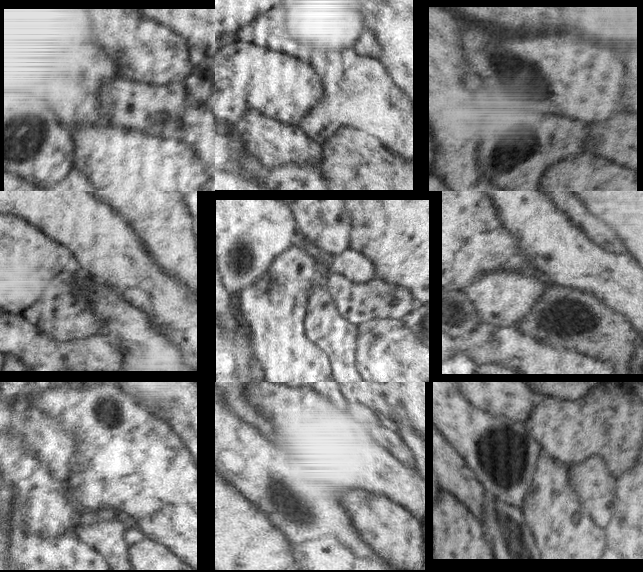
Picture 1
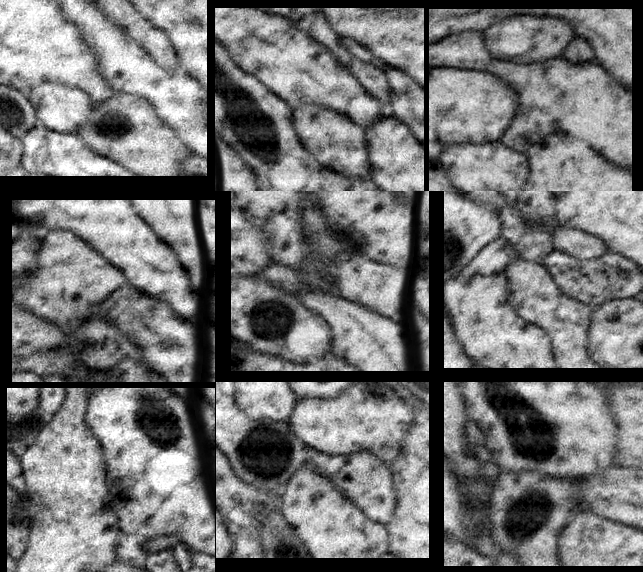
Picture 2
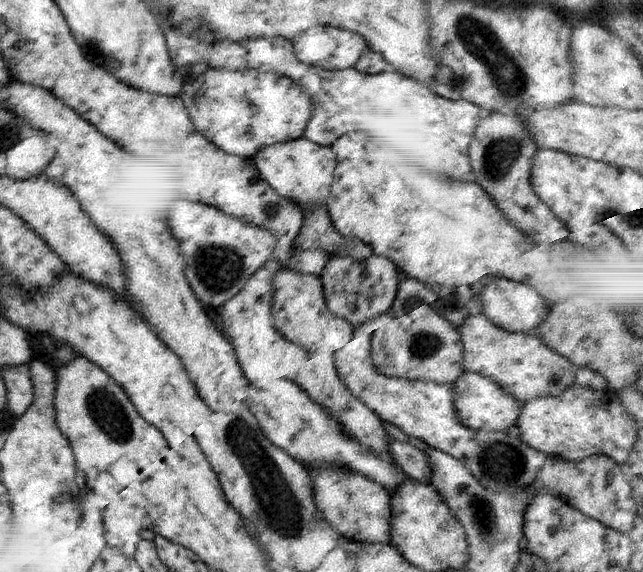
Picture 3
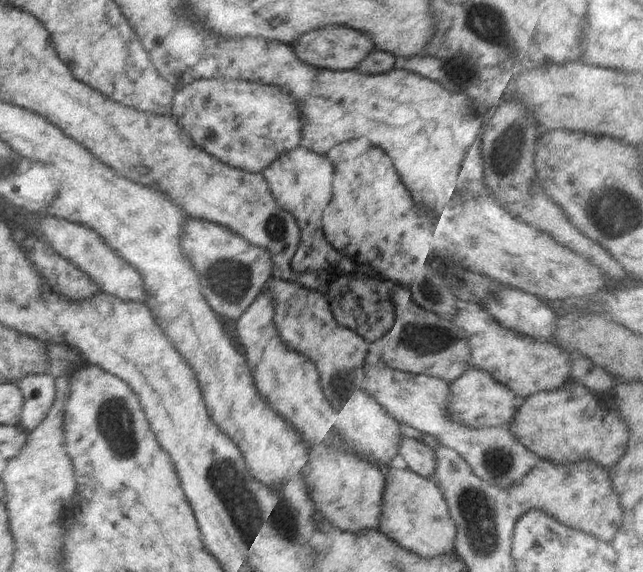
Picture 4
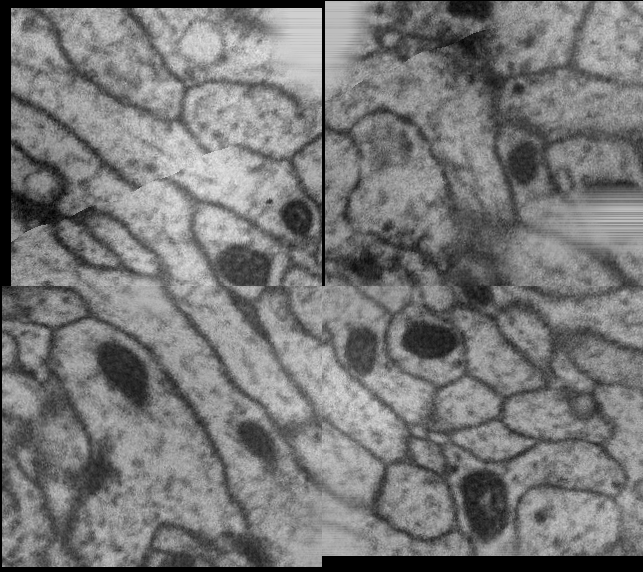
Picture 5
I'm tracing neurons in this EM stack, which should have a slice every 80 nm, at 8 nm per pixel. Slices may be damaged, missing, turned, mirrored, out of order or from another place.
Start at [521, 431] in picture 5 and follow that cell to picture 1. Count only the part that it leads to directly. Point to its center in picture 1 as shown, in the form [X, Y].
[609, 421]

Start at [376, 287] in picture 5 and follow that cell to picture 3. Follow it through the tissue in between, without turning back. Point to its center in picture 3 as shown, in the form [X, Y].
[363, 291]

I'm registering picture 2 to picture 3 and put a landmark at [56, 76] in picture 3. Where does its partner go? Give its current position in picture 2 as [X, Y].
[299, 255]

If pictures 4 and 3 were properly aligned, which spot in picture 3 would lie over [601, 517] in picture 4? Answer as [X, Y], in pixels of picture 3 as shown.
[616, 504]

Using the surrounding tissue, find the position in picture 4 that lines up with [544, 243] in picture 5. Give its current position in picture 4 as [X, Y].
[525, 236]

